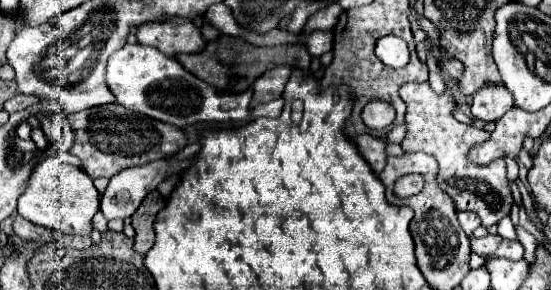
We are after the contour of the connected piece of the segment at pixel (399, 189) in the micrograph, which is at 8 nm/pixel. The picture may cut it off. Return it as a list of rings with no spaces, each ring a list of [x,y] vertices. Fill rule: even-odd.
[[[407,174],[407,176],[401,176],[397,182],[395,182],[395,188],[393,192],[399,196],[399,198],[409,198],[409,196],[415,196],[423,190],[423,176],[415,176],[415,174]]]

